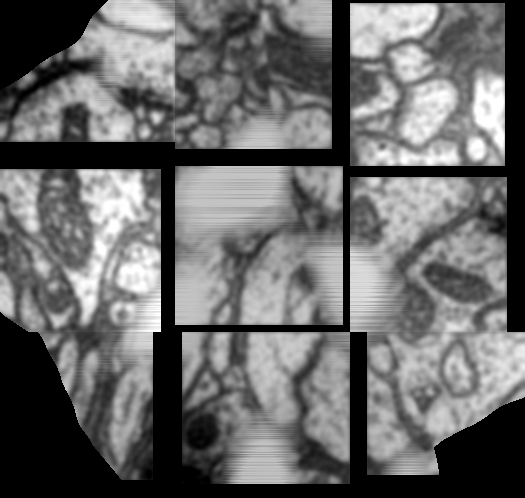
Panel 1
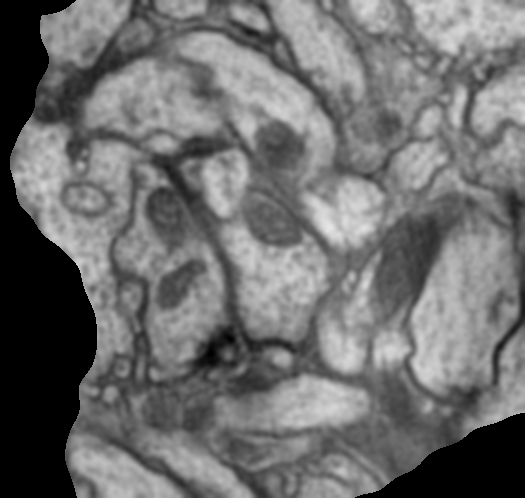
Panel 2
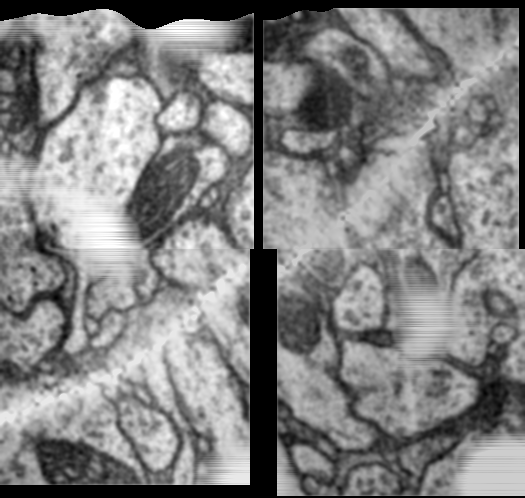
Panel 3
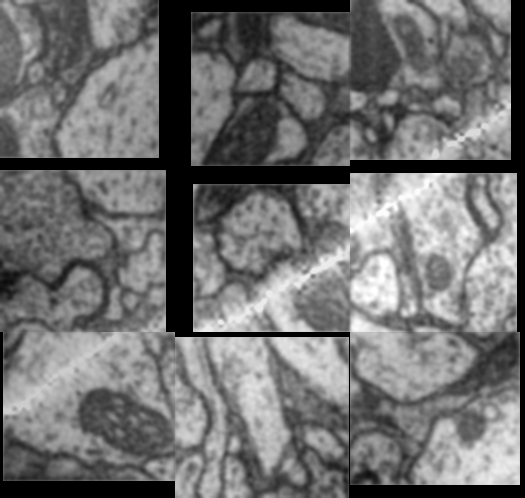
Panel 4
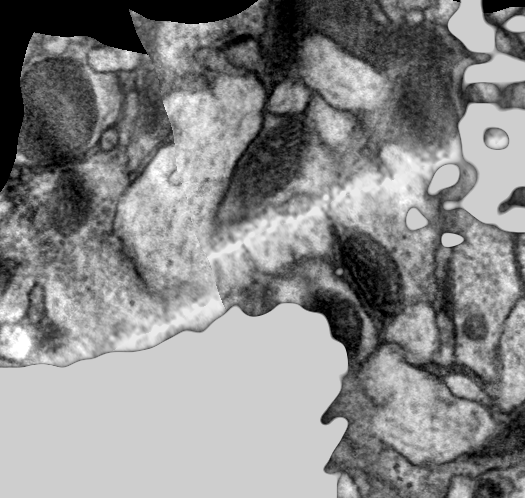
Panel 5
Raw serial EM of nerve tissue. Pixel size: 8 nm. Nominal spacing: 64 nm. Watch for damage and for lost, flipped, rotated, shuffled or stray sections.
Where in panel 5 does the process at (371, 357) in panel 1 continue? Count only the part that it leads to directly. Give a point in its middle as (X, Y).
(462, 387)

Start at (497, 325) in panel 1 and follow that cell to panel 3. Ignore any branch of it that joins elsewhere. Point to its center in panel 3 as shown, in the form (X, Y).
(442, 214)

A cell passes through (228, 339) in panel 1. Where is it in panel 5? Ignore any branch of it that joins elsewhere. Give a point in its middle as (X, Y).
(344, 495)

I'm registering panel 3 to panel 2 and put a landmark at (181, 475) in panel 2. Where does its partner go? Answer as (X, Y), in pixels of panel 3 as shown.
(407, 36)

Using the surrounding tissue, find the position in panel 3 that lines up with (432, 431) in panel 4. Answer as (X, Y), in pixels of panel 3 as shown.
(430, 465)

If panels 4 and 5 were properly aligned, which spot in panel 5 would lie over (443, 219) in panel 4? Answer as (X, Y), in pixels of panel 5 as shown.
(485, 269)

